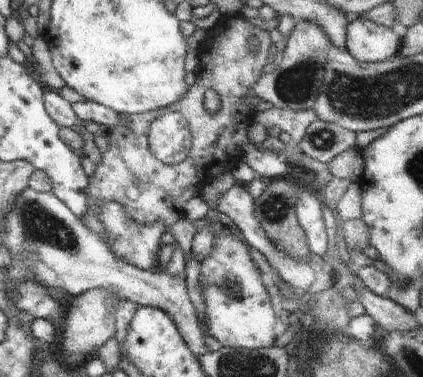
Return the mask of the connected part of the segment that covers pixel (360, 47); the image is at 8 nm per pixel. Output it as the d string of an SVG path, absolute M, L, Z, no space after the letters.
M353 16L346 30L346 49L356 60L375 63L400 53L401 38L391 28Z

